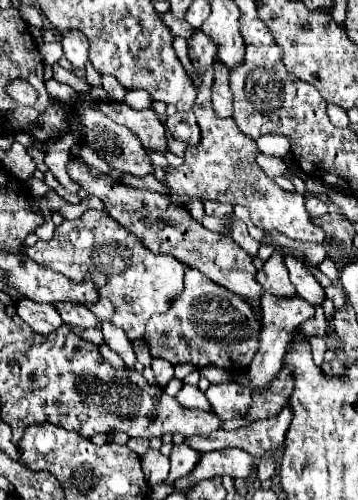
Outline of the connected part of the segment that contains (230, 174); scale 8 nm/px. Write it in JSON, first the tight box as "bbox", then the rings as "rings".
{"bbox":[161,29,325,243],"rings":[[[193,29],[193,35],[187,39],[187,53],[193,61],[195,75],[199,77],[201,85],[197,87],[197,99],[193,105],[193,113],[197,115],[197,123],[201,127],[201,143],[193,147],[193,153],[185,155],[185,163],[181,167],[163,167],[165,177],[161,185],[167,189],[169,201],[173,205],[187,205],[189,199],[209,199],[217,203],[229,203],[229,205],[243,205],[255,227],[263,231],[281,231],[289,239],[305,241],[305,243],[323,243],[325,233],[321,227],[313,225],[309,221],[309,215],[303,205],[303,195],[289,193],[277,187],[263,169],[255,163],[255,155],[259,153],[253,139],[249,139],[245,133],[239,131],[233,117],[219,117],[211,107],[211,85],[213,85],[213,61],[217,47],[215,43],[201,33],[199,29]]]}

